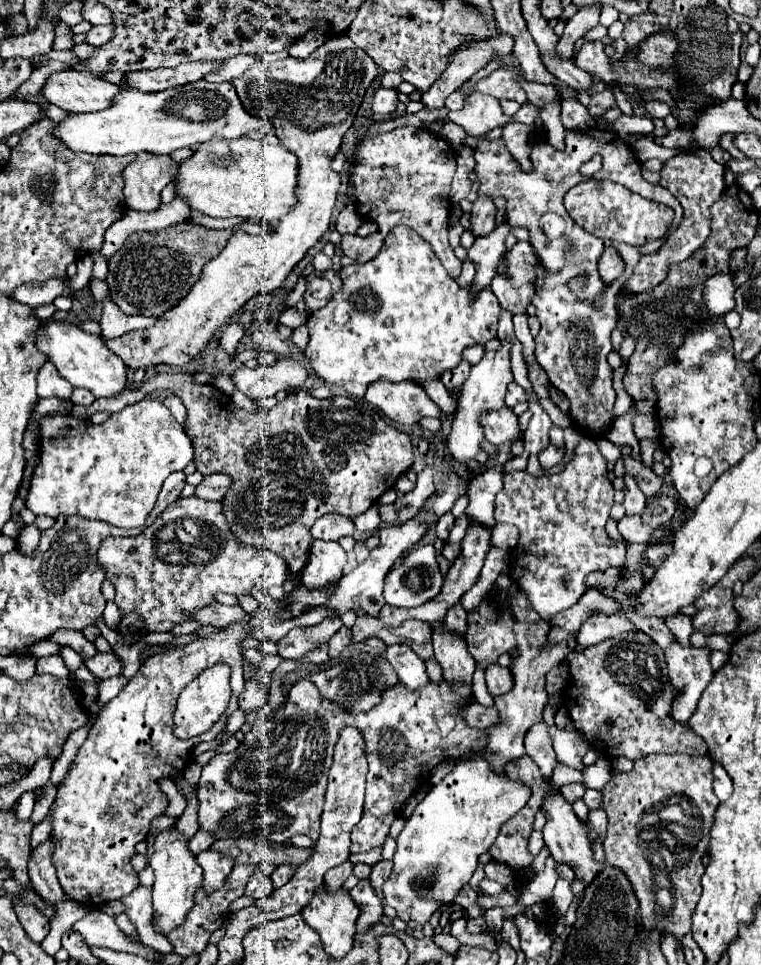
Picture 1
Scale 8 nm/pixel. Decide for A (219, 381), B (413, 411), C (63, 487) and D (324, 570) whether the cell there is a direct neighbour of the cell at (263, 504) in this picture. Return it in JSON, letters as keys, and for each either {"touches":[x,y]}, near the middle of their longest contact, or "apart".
{"A":{"touches":[219,390]},"B":{"touches":[382,412]},"C":{"touches":[191,442]},"D":{"touches":[307,556]}}

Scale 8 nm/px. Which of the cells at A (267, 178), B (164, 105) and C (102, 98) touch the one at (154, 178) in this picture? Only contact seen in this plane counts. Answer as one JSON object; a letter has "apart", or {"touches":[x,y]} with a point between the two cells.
{"A":{"touches":[177,172]},"B":{"touches":[153,153]},"C":"apart"}

